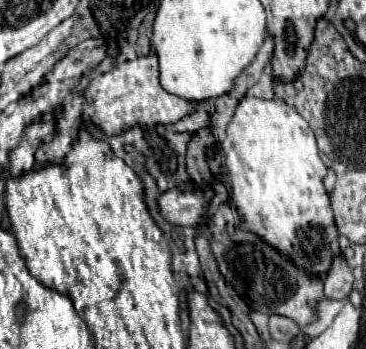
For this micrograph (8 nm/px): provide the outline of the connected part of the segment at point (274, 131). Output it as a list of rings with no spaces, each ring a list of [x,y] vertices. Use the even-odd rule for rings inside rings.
[[[243,97],[227,125],[221,149],[229,171],[231,197],[245,217],[245,229],[263,237],[295,265],[325,277],[333,255],[339,253],[339,231],[323,187],[327,167],[319,157],[309,123],[281,99]]]

